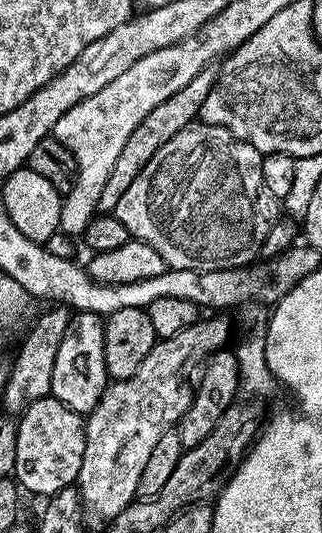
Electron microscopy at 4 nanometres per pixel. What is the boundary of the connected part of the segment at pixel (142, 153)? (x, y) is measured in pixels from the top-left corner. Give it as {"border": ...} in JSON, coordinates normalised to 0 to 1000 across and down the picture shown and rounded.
{"border":[[[671,120],[630,126],[630,133],[606,141],[606,148],[568,156],[568,163],[543,171],[543,178],[519,178],[519,186],[506,186],[494,201],[478,201],[472,208],[457,208],[457,216],[444,216],[444,231],[432,231],[432,238],[407,246],[407,261],[394,261],[394,270],[382,274],[370,298],[357,298],[357,313],[332,334],[332,345],[320,351],[320,366],[307,366],[304,402],[348,402],[363,390],[370,373],[382,373],[382,358],[394,358],[394,351],[419,343],[419,328],[432,328],[432,321],[444,321],[444,313],[469,306],[469,291],[481,291],[481,283],[494,283],[494,276],[506,276],[519,261],[543,261],[556,246],[568,246],[621,221],[630,191],[643,186],[643,178],[655,178],[655,163],[668,163],[677,135]]]}

